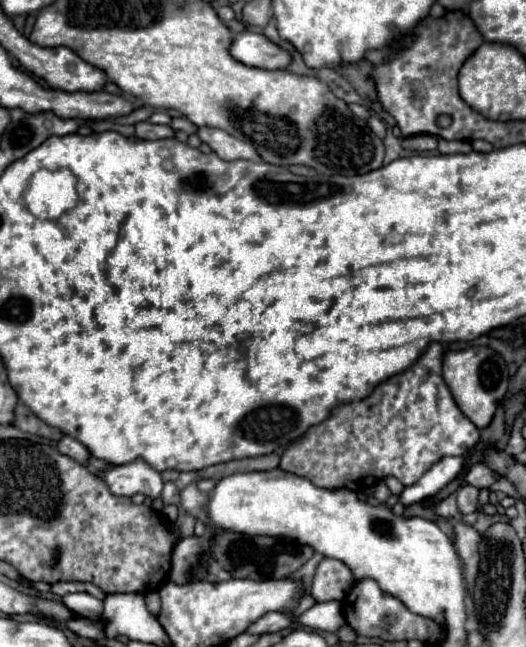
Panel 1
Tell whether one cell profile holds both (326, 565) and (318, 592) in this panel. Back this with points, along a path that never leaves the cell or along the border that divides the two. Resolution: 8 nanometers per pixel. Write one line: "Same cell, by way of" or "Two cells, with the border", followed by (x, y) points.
Same cell, by way of (319, 575)

